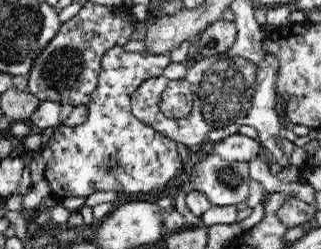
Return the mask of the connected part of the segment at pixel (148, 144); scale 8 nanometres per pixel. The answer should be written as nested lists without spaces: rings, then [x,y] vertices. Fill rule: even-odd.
[[[115,46],[105,51],[101,57],[101,71],[95,91],[90,95],[86,107],[89,110],[87,119],[79,126],[69,127],[64,123],[55,127],[46,134],[44,145],[49,146],[53,151],[53,162],[46,166],[44,178],[50,187],[51,196],[56,200],[66,197],[87,197],[95,192],[125,192],[125,193],[147,193],[151,189],[167,185],[173,177],[183,174],[186,167],[188,147],[165,139],[152,127],[144,125],[131,113],[130,97],[133,91],[149,77],[157,77],[163,73],[163,68],[167,67],[171,60],[169,53],[153,53],[146,49],[141,52],[128,51],[123,46]],[[112,158],[116,172],[107,174],[109,160]]]

